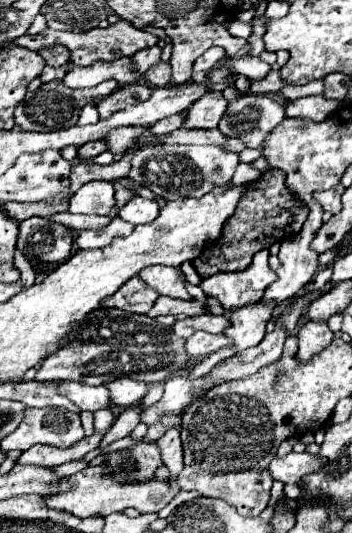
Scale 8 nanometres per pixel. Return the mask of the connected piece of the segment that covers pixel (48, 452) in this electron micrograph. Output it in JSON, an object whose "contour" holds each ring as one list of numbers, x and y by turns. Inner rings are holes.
{"contour":[[95,431,93,435,83,437,81,441,77,441,71,447,65,447,65,449,59,449,59,447,53,445,37,444,22,453,21,457,17,459,17,464,51,467,51,465,61,465,61,463,67,463,67,461,83,459,83,455,89,453,91,449,95,449,101,439,103,439,103,433],[29,457,31,457,31,461,29,461]]}

